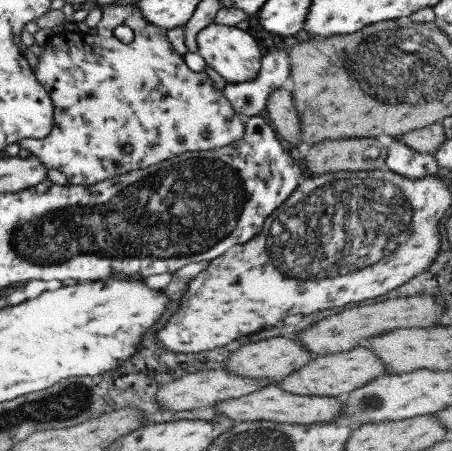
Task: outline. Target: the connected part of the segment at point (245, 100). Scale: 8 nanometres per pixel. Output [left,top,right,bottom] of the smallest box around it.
[221,39,293,119]

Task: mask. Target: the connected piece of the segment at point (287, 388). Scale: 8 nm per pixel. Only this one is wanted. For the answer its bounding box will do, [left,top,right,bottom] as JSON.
[277,348,383,397]

